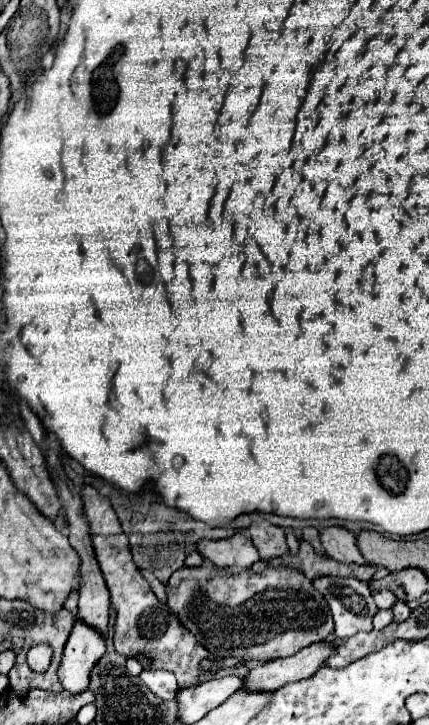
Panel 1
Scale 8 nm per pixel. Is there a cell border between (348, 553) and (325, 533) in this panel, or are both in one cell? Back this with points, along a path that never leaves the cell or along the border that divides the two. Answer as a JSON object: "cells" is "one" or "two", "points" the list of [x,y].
{"cells":"one","points":[[340,540]]}

